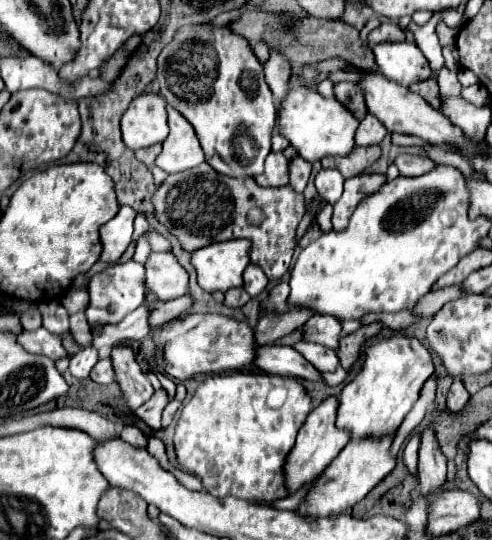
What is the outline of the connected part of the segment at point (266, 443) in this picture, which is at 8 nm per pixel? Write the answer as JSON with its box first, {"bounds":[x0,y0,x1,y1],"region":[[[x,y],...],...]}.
{"bounds":[174,369,310,501],"region":[[[254,369],[212,375],[198,385],[194,397],[180,413],[174,433],[178,463],[186,471],[200,475],[206,491],[216,495],[218,499],[224,499],[228,495],[246,501],[272,501],[286,497],[288,491],[282,483],[282,463],[286,453],[292,449],[296,433],[310,411],[310,395],[298,379],[268,375]]]}

